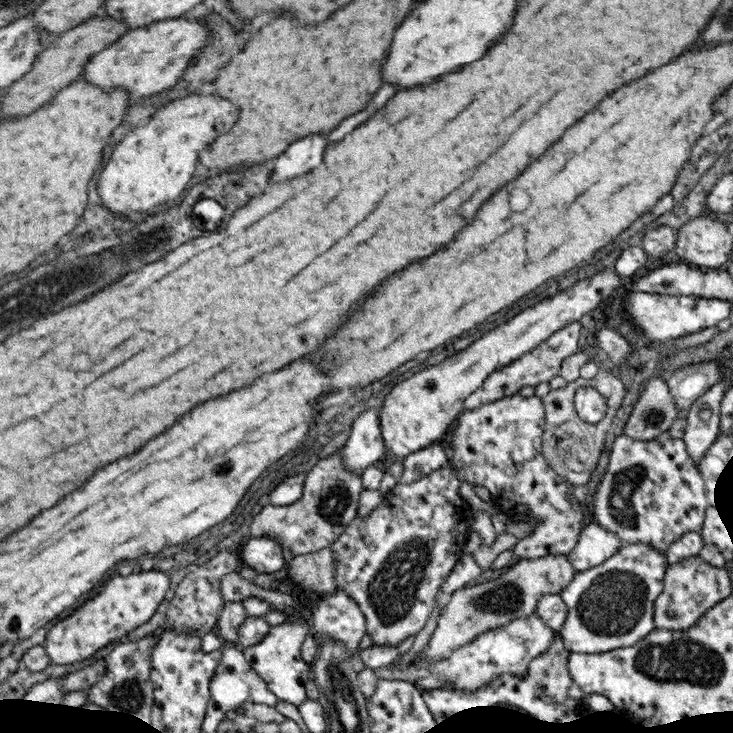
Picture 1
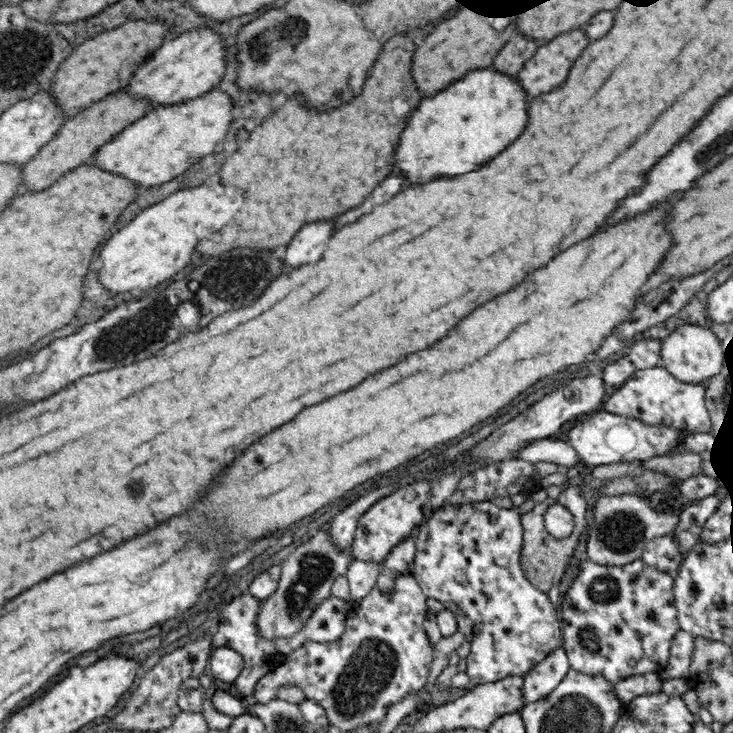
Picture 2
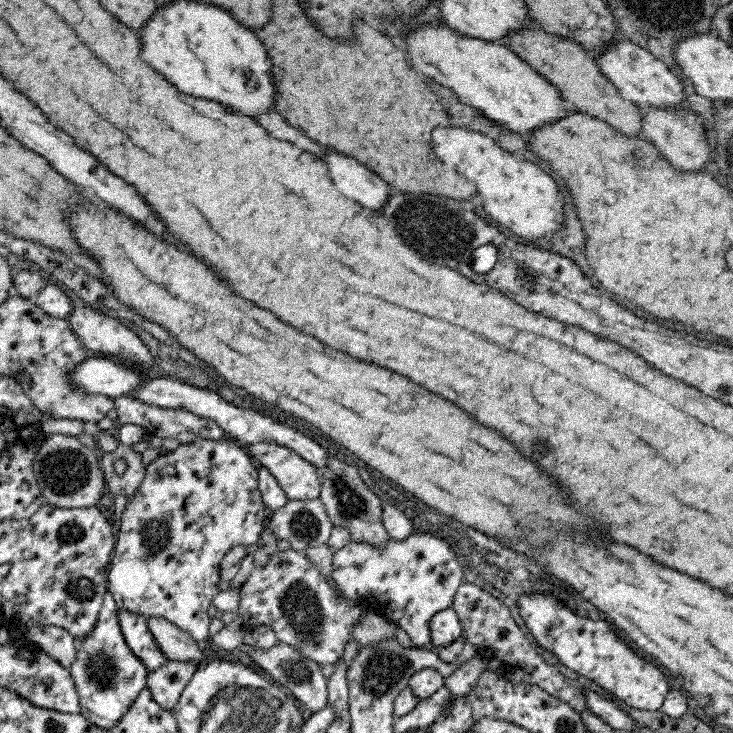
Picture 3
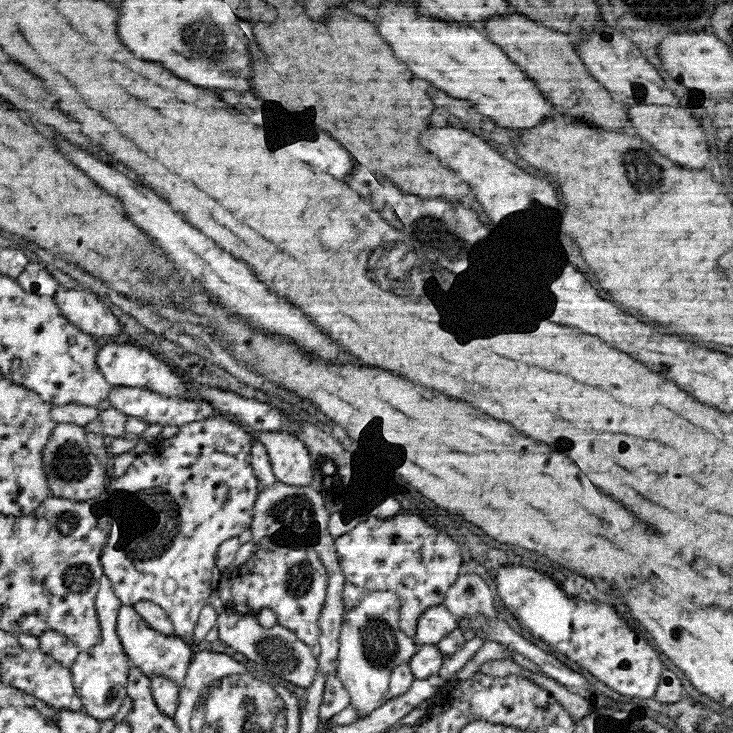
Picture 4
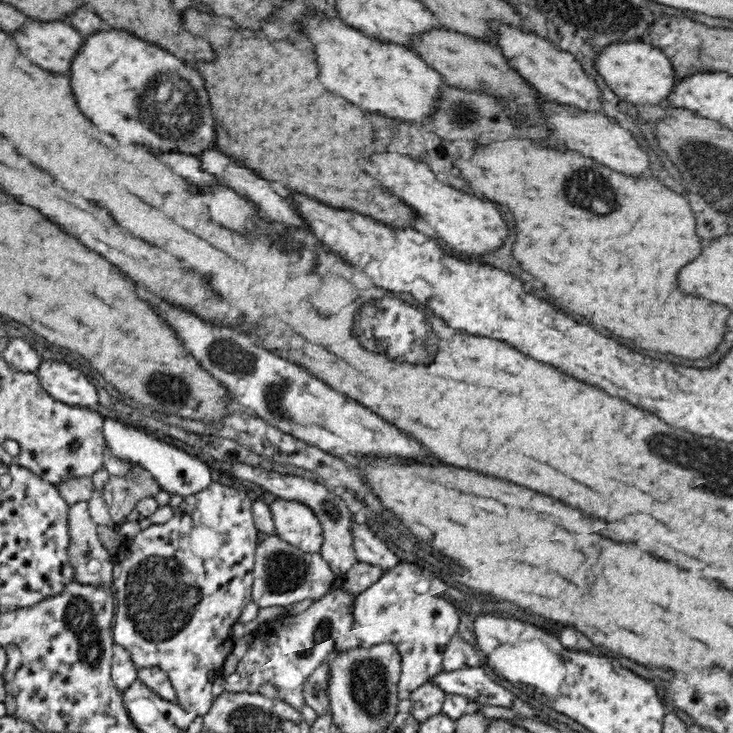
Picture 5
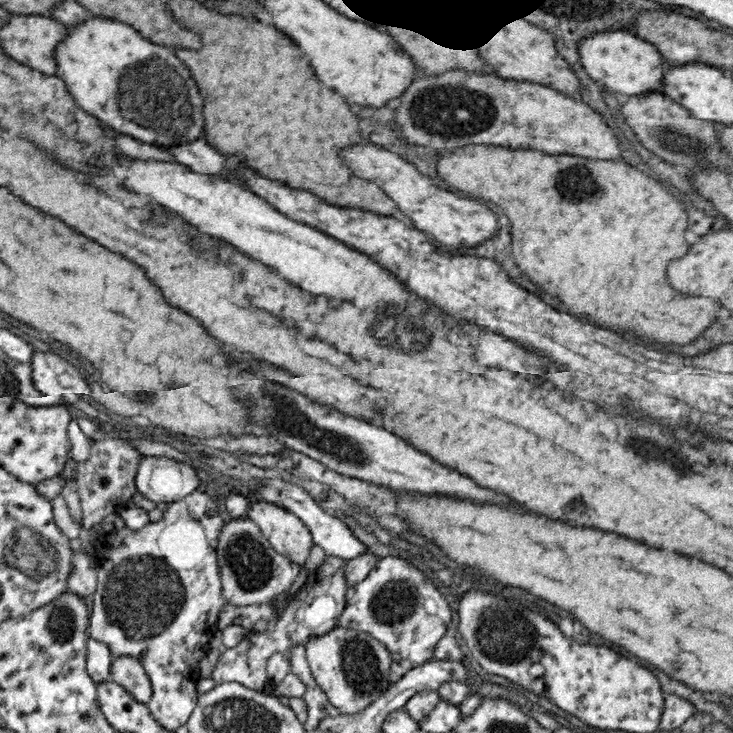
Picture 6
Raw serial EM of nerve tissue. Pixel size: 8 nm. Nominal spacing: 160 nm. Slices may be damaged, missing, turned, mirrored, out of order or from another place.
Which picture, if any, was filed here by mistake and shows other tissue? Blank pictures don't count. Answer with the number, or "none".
none

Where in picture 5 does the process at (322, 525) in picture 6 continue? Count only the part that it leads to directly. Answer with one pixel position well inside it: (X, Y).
(369, 550)

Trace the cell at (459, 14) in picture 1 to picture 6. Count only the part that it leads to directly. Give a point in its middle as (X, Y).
(141, 90)

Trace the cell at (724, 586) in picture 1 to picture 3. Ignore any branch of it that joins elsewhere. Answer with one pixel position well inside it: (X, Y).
(25, 669)

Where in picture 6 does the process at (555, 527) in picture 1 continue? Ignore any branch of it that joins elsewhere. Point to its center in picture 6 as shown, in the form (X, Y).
(159, 592)

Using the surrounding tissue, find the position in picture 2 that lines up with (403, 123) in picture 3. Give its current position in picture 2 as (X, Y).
(282, 170)

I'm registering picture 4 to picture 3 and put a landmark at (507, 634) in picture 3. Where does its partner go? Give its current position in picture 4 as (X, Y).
(499, 623)

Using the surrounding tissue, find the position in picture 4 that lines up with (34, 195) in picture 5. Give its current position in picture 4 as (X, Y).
(55, 111)

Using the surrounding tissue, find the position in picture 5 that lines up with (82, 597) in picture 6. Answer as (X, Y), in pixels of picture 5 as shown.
(107, 594)

